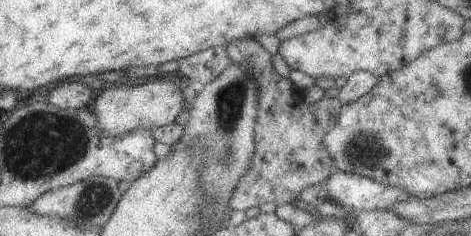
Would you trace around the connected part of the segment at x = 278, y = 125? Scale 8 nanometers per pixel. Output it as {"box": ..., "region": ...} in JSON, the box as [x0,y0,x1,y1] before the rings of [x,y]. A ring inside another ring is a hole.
{"box":[225,38,342,211],"region":[[[243,38],[242,40],[227,44],[225,49],[233,64],[242,66],[248,71],[249,75],[252,74],[252,78],[256,82],[258,105],[255,123],[253,124],[254,150],[251,154],[248,168],[245,170],[245,173],[242,173],[235,189],[231,192],[228,208],[231,211],[233,209],[245,211],[249,207],[261,207],[263,203],[267,202],[271,202],[275,206],[285,203],[293,205],[293,201],[299,199],[302,189],[323,183],[329,177],[331,171],[334,171],[333,160],[325,151],[322,139],[337,123],[342,104],[335,97],[323,98],[313,103],[313,105],[309,105],[309,117],[299,117],[301,99],[295,101],[293,87],[291,87],[292,83],[289,78],[281,77],[275,72],[271,66],[269,53],[259,42],[254,38]]]}

